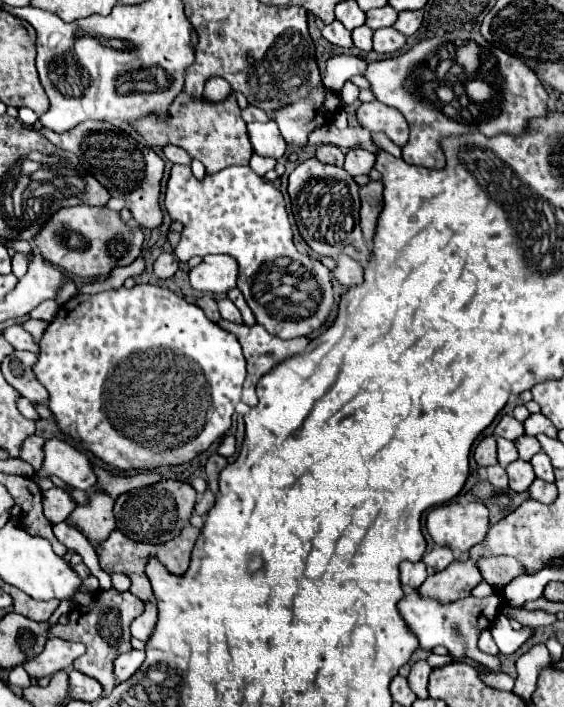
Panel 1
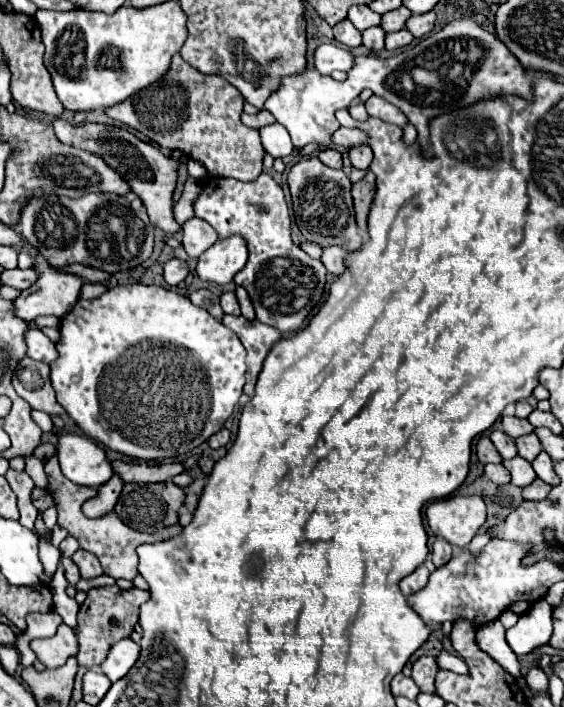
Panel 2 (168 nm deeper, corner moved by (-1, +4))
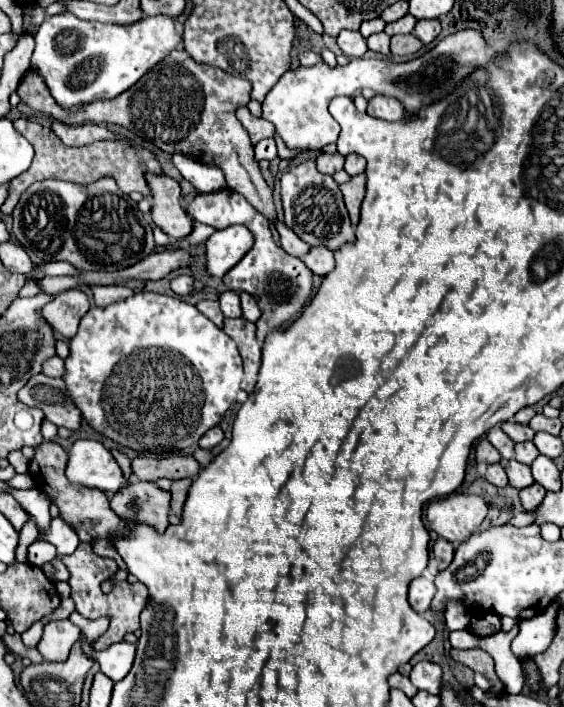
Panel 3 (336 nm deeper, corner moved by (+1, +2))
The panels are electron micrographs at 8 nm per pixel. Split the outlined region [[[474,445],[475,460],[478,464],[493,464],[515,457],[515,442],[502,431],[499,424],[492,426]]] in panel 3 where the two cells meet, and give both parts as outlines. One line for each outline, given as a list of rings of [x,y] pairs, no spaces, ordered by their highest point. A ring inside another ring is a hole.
[[[499,424],[492,426],[484,437],[490,441],[490,444],[500,453],[502,461],[515,457],[515,442],[502,431]]]
[[[485,437],[477,440],[475,445],[475,460],[479,463],[493,464],[496,462],[502,462],[501,455],[498,453],[497,449],[494,448],[490,441]]]

